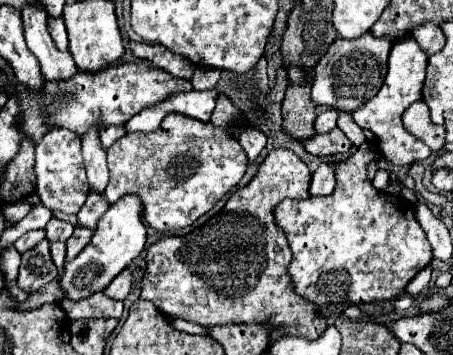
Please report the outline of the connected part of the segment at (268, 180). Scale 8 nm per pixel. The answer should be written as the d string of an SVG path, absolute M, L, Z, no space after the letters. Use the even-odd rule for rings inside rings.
M289 149L271 151L265 163L259 167L255 179L247 187L233 193L221 213L217 213L203 227L191 231L185 237L165 237L159 239L155 245L151 245L151 249L147 251L147 271L143 277L141 297L151 301L161 313L183 317L203 327L269 321L275 325L271 339L275 339L281 331L297 333L307 339L319 337L327 327L327 319L321 315L315 303L301 299L293 291L293 283L287 273L287 267L291 263L291 249L287 245L285 233L273 221L273 207L277 203L281 203L287 197L289 199L309 197L309 179L311 171L293 151Z

